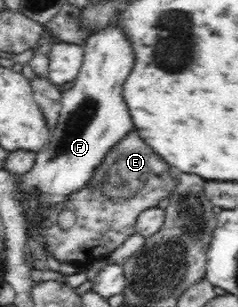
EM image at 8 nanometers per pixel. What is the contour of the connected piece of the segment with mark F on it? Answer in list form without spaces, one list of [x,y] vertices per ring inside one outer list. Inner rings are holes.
[[[117,18],[112,19],[103,29],[96,30],[90,35],[83,46],[83,62],[79,74],[74,80],[74,85],[61,95],[61,110],[58,123],[54,131],[50,131],[50,138],[44,147],[37,152],[34,163],[22,178],[26,179],[26,191],[36,187],[42,195],[42,207],[50,207],[58,201],[64,201],[68,195],[82,189],[90,177],[94,168],[100,163],[100,159],[106,155],[108,147],[114,145],[133,130],[132,116],[124,97],[124,81],[128,79],[134,64],[132,42],[128,41],[128,34],[124,33]]]

